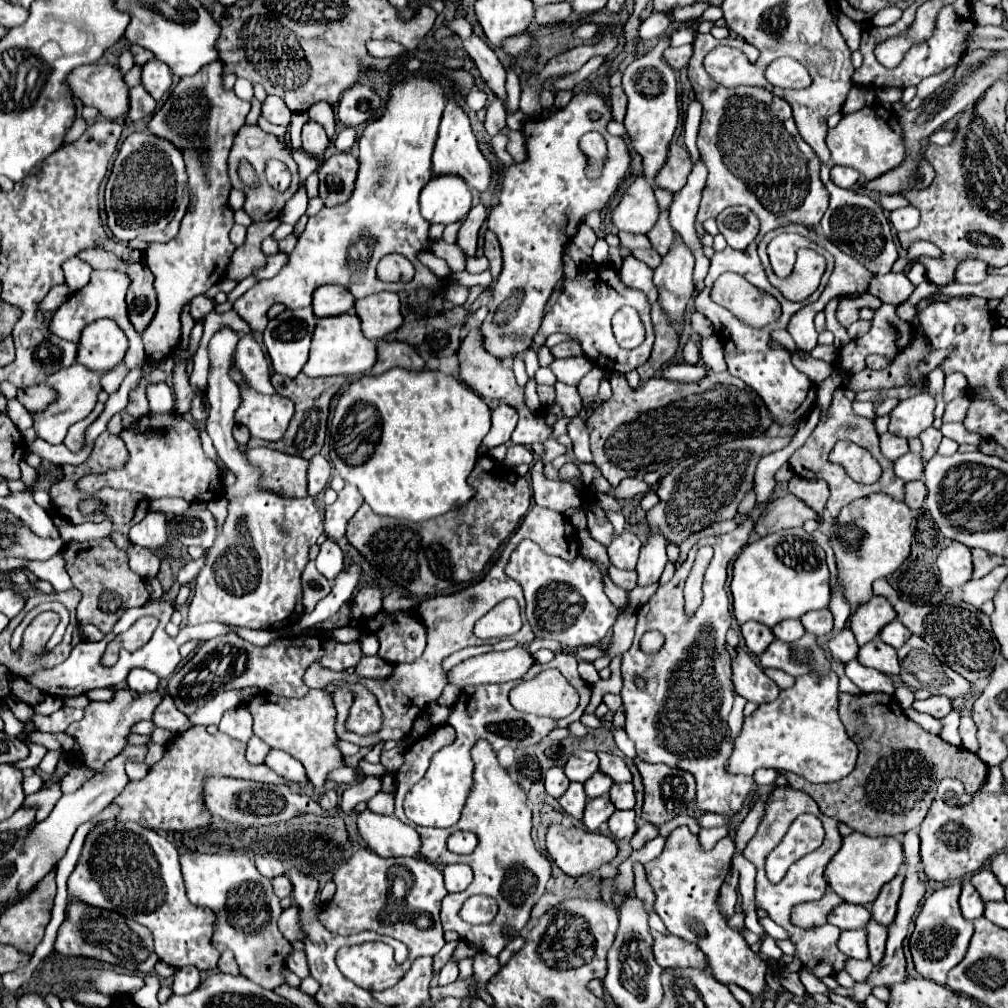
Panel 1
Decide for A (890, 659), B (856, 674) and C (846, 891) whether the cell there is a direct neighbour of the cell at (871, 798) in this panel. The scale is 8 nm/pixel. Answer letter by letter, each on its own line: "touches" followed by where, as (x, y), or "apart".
A: apart
B: touches (878, 692)
C: touches (875, 836)

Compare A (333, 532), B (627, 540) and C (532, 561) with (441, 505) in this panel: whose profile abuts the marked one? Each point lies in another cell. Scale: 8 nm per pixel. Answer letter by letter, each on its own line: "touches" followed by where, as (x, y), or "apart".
A: touches (358, 490)
B: apart
C: apart

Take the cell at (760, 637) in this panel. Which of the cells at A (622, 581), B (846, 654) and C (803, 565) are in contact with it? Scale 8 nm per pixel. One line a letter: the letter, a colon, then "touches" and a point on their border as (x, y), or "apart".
A: apart
B: apart
C: touches (756, 621)

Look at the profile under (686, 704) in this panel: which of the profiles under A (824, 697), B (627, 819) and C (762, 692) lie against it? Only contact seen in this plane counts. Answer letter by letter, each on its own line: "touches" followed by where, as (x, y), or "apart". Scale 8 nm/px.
A: touches (731, 752)
B: apart
C: touches (732, 683)

